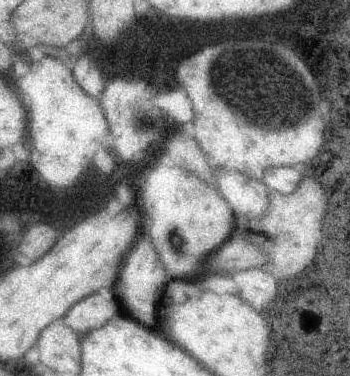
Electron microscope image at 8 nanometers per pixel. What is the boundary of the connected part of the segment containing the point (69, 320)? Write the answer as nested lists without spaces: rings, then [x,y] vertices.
[[[100,292],[94,296],[88,296],[86,300],[78,302],[64,318],[64,324],[72,328],[78,336],[88,336],[94,330],[104,328],[114,316],[118,316],[122,310],[122,304],[116,300],[116,296],[110,296],[108,292]]]

